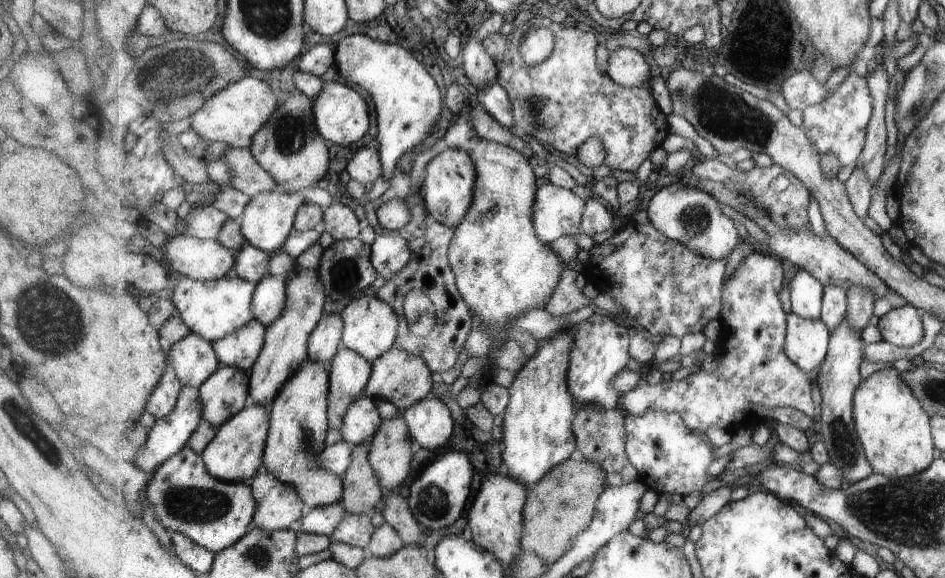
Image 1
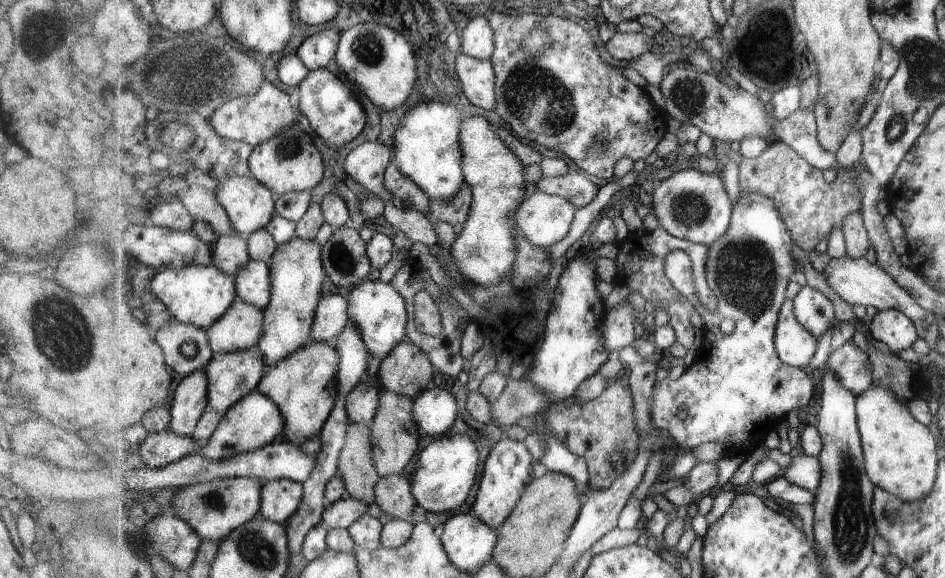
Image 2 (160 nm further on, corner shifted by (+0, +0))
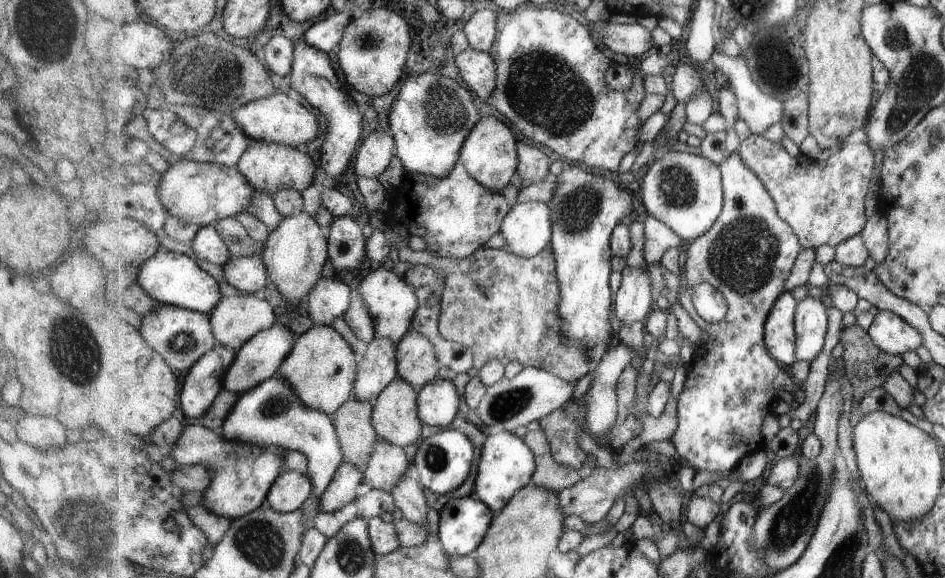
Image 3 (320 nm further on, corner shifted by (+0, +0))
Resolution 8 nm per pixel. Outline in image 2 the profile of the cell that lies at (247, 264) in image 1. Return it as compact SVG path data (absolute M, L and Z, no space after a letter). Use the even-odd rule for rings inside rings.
M219 235L210 244L210 252L212 264L233 276L251 259L246 238Z

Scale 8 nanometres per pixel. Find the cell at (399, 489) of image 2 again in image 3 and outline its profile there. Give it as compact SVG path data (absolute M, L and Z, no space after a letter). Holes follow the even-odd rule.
M379 439L374 446L374 454L365 468L366 478L375 489L383 489L392 494L392 488L407 472L409 460L405 448L388 443L388 440Z

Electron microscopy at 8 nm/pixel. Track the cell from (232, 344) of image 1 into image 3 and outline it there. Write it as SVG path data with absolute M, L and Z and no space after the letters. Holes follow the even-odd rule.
M222 296L210 319L219 344L238 351L253 336L278 322L268 300L251 296Z

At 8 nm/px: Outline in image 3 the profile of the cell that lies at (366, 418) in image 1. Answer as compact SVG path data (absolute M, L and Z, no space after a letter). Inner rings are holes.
M376 334L366 353L358 360L358 378L354 394L368 403L376 398L398 377L397 345Z

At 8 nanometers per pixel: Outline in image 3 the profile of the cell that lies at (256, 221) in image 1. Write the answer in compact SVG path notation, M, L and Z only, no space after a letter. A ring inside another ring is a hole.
M183 159L170 165L169 170L162 175L158 188L162 203L170 215L203 227L215 226L221 219L235 217L246 211L253 200L252 196L255 196L255 191L257 191L237 167L223 166L217 163L200 163L189 159Z

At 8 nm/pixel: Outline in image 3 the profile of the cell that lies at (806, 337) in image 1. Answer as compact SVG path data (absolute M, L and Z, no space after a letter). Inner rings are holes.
M785 291L767 317L765 342L774 359L783 367L790 367L798 361L795 324L798 304L795 296Z

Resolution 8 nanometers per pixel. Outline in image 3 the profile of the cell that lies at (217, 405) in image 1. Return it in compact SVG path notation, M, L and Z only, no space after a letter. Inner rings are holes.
M275 323L271 328L258 332L237 351L235 360L225 377L224 389L242 395L254 386L270 379L282 367L291 354L297 336L286 324Z

